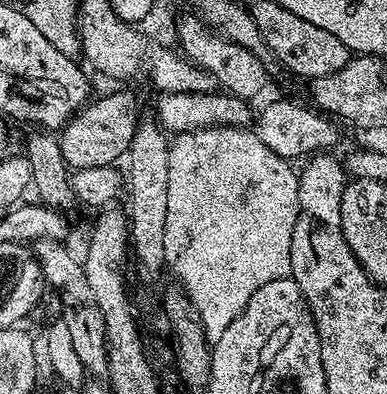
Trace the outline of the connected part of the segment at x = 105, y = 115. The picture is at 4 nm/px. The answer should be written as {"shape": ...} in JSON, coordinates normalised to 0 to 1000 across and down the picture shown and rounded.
{"shape":[[[328,231],[266,241],[248,261],[227,256],[150,335],[158,398],[168,398],[183,429],[240,429],[305,416],[328,391],[362,299],[359,261]]]}

